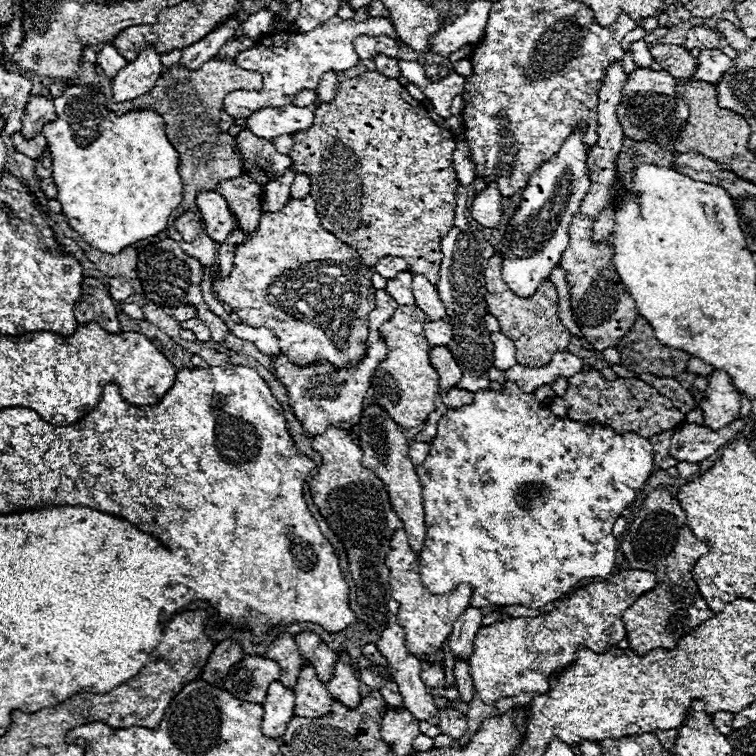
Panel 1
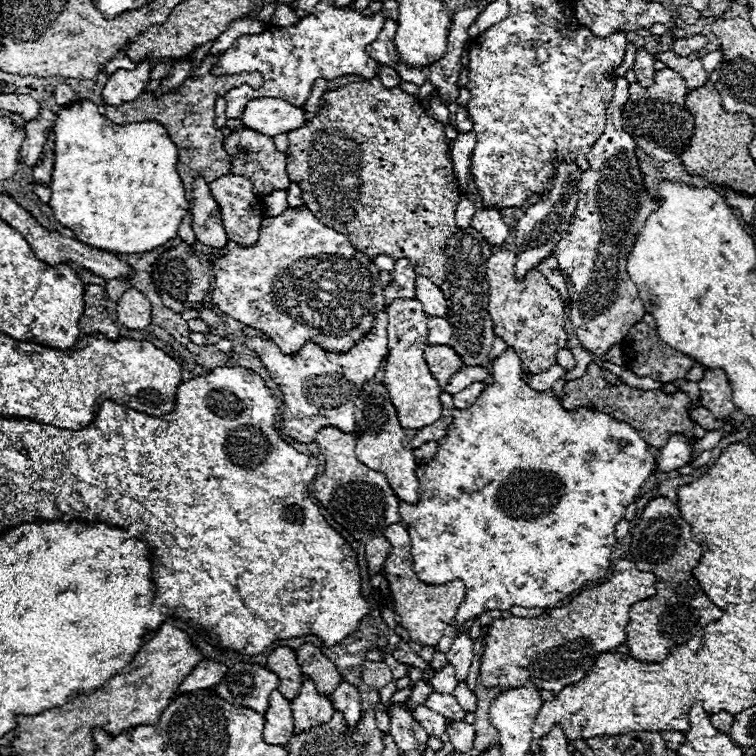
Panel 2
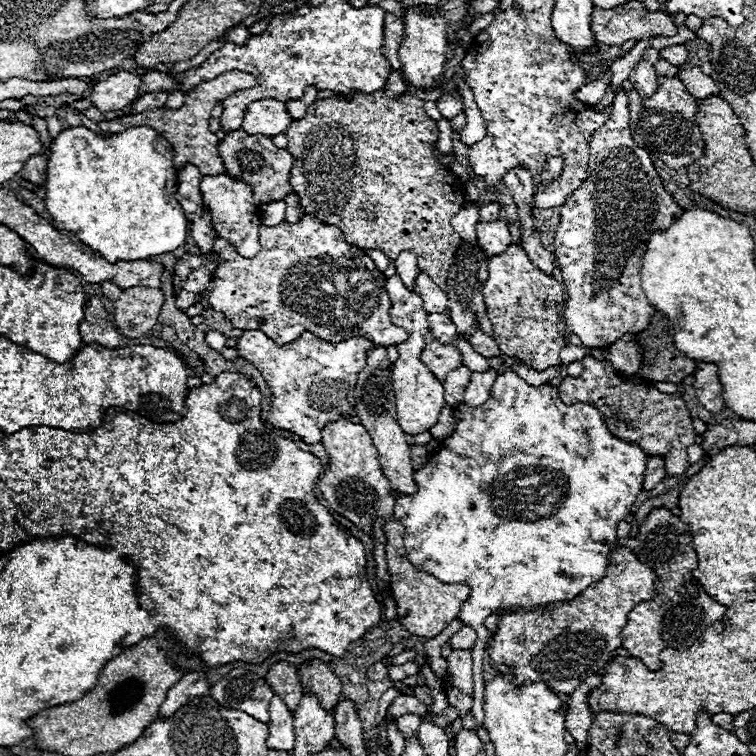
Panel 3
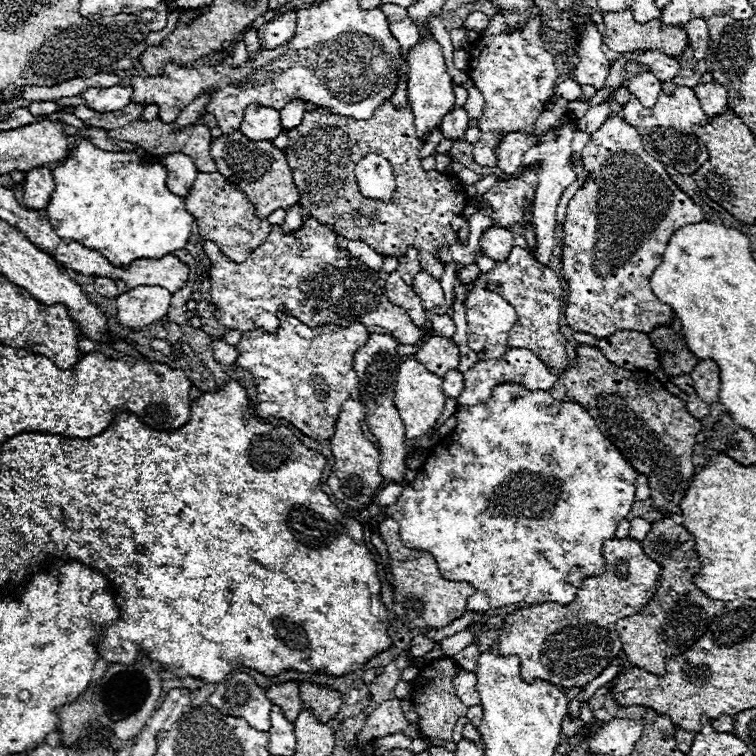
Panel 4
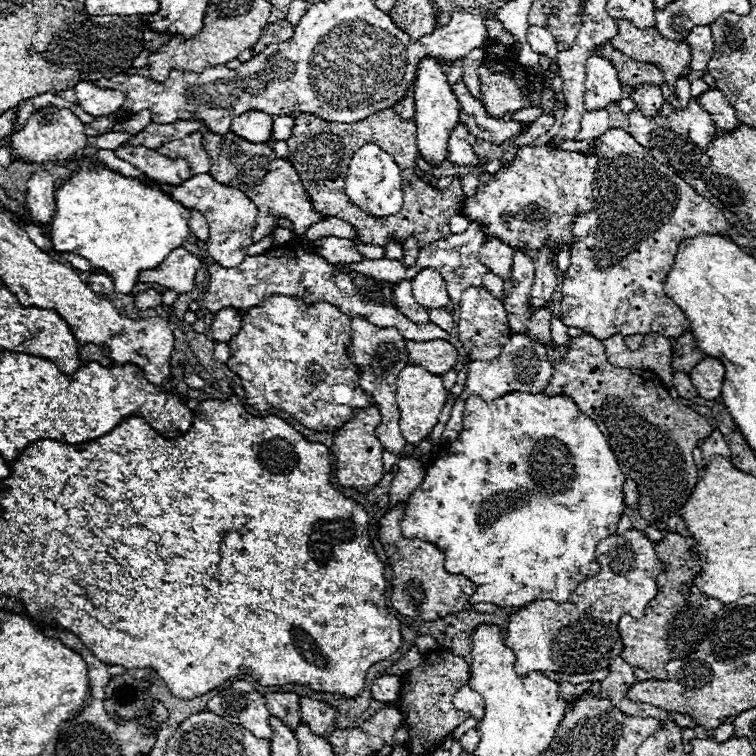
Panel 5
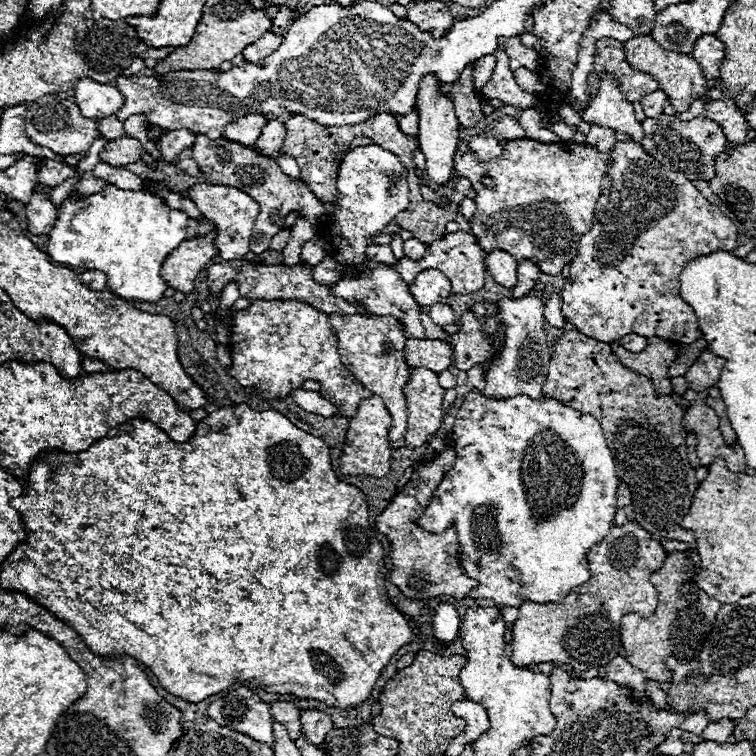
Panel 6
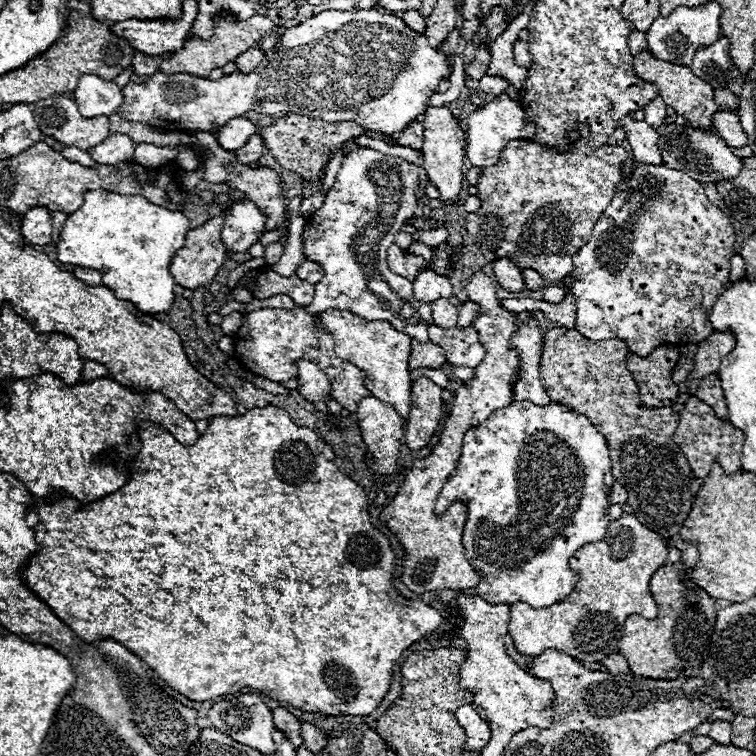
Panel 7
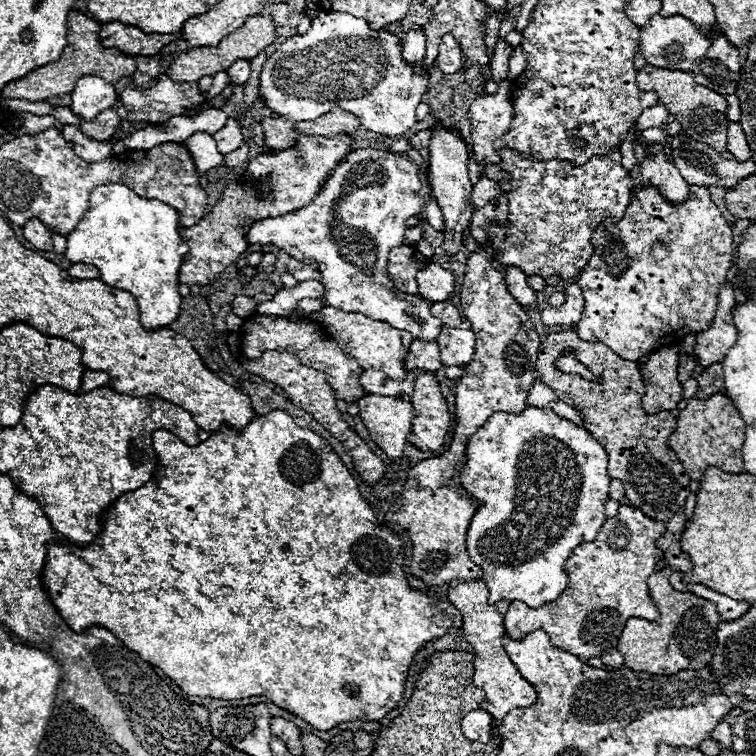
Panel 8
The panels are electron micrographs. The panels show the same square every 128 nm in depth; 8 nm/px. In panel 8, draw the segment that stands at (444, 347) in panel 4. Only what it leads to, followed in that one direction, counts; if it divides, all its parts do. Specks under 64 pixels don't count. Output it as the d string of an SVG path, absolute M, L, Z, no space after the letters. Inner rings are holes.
M414 340L408 356L406 356L406 370L428 370L428 372L436 372L442 368L442 360L440 360L440 348L436 342L422 342L422 340Z

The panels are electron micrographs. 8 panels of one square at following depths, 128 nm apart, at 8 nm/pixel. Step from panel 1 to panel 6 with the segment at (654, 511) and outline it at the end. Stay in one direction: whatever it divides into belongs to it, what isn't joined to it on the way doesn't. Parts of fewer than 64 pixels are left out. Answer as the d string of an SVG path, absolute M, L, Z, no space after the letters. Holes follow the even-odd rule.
M688 548L684 552L668 552L664 566L650 576L652 584L658 590L658 606L654 614L648 618L626 614L620 620L622 646L626 650L624 656L634 668L640 668L648 680L670 682L672 672L666 668L664 660L668 656L678 660L680 656L692 656L692 652L698 652L698 644L706 640L706 634L714 624L716 612L720 610L720 602L708 598L698 588L698 584L694 582L694 576L698 572L700 572L700 558L696 550Z

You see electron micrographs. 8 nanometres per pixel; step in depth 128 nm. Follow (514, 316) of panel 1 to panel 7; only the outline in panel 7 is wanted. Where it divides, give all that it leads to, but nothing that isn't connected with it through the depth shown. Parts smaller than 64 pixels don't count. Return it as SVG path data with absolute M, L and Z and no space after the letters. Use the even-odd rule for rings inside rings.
M532 268L522 270L522 280L524 280L524 284L526 284L526 288L528 288L528 290L540 290L540 288L542 288L542 284L544 284L542 276L538 276L538 272L536 272L536 270L532 270Z

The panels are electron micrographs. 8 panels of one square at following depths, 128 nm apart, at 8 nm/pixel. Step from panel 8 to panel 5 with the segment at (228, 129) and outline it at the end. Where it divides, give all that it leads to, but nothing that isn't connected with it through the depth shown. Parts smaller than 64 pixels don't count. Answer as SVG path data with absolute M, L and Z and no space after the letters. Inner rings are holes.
M250 110L244 112L242 116L236 116L230 130L248 142L268 142L272 136L272 122L274 118L270 114L260 110Z

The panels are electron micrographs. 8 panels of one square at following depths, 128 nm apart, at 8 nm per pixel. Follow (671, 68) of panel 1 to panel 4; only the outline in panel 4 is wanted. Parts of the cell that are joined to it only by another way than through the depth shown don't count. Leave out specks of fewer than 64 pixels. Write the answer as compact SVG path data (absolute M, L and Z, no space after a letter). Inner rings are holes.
M698 82L692 90L698 96L698 102L702 104L702 110L708 116L716 116L716 114L720 114L720 112L724 112L728 108L728 104L726 104L726 90L720 84L716 84L716 82L700 84Z

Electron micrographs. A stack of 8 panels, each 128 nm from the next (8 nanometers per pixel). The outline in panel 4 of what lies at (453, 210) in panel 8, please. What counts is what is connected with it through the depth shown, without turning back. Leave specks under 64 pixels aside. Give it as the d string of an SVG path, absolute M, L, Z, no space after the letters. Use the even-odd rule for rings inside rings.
M424 34L418 46L410 48L406 54L408 60L408 100L412 104L414 120L418 136L428 140L430 130L442 122L442 116L454 106L454 92L452 92L452 78L446 72L444 56L440 44L432 38L432 34Z

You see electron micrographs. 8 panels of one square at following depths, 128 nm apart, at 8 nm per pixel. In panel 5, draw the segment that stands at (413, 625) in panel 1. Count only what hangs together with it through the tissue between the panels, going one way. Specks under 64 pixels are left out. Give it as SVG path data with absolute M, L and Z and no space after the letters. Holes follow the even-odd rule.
M404 506L390 508L384 518L378 524L378 538L384 544L384 550L390 560L390 568L394 572L392 576L392 608L418 622L434 622L448 614L458 614L466 610L468 598L476 592L476 584L472 584L468 578L450 574L444 570L444 552L436 548L430 542L422 540L408 540L402 536L400 520L404 516Z

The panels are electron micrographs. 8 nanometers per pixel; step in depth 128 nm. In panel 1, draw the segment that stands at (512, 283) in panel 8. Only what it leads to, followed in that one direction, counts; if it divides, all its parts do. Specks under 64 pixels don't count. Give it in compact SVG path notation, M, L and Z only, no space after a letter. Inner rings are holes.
M488 184L482 192L478 192L470 204L470 214L472 218L482 224L482 226L488 226L488 228L494 228L498 226L500 222L500 212L502 212L502 206L500 206L500 200L502 200L502 194L498 192L498 186L496 184Z

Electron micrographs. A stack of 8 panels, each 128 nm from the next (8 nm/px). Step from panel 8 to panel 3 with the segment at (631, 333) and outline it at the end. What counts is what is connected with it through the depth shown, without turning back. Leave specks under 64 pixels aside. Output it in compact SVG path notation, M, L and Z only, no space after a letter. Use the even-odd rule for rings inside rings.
M618 90L612 102L612 114L602 128L598 128L590 138L590 158L588 158L588 178L584 184L570 194L570 198L560 206L560 226L556 230L556 250L554 256L564 276L566 286L566 310L564 322L570 334L576 334L584 346L590 348L606 348L606 344L614 344L618 336L626 332L642 332L650 324L650 316L656 312L640 286L640 264L642 254L646 250L646 242L656 228L668 228L672 218L682 210L670 194L662 188L660 178L654 170L652 158L644 148L638 148L630 128L630 112L628 112L628 94Z

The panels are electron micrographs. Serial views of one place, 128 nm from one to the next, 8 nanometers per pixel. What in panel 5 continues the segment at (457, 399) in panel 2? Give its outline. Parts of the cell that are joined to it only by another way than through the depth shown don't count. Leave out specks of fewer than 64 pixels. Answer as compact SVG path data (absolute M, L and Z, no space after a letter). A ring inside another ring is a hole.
M512 334L510 342L506 344L506 348L502 348L502 354L496 360L490 362L482 362L482 360L472 360L468 364L468 374L466 374L466 384L462 394L458 396L458 400L452 406L452 418L448 420L446 428L444 428L444 440L446 442L454 442L462 430L462 412L464 412L464 402L468 400L468 396L476 394L482 396L482 400L494 400L506 392L530 392L530 394L540 394L546 384L550 382L552 376L552 364L548 362L548 352L546 346L538 344L536 340L530 340L528 336L522 334Z

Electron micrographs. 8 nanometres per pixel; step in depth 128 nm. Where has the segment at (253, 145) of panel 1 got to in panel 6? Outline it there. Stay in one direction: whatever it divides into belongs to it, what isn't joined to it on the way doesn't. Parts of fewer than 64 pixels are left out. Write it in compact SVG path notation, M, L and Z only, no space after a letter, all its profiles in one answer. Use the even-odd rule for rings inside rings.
M196 136L192 150L194 150L194 160L198 162L206 182L238 188L258 202L260 214L258 214L258 220L254 224L252 240L250 240L250 250L254 254L262 254L264 250L268 250L272 236L284 228L284 220L290 212L300 212L302 218L308 220L310 224L320 224L322 220L326 220L328 210L308 190L308 186L302 180L294 180L288 174L284 174L274 158L254 152L252 146L246 148L242 144L234 144L234 142L224 140L224 138L210 140L208 136Z

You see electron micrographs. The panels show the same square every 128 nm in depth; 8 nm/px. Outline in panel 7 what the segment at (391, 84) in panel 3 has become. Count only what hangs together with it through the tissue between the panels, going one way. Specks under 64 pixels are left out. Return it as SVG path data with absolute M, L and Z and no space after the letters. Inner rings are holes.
M414 120L410 122L402 132L398 132L396 136L396 142L400 146L412 146L416 150L422 148L422 140L424 140L424 128L422 128L422 122L420 120Z

